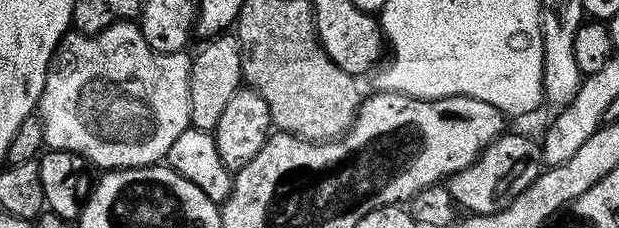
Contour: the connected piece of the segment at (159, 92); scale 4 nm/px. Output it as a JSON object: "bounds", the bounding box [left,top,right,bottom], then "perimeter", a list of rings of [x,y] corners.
{"bounds":[36,20,191,172],"perimeter":[[[134,20],[117,22],[108,28],[104,28],[98,34],[66,33],[58,42],[56,49],[54,49],[54,55],[44,80],[42,95],[36,107],[36,113],[44,124],[46,146],[51,150],[67,150],[73,154],[79,154],[91,167],[93,165],[99,166],[99,171],[102,172],[127,170],[137,166],[152,166],[161,163],[165,159],[168,148],[172,148],[172,144],[176,141],[176,136],[180,136],[180,132],[191,129],[190,101],[188,100],[188,80],[190,79],[191,61],[191,55],[186,52],[180,54],[161,54],[156,52],[150,47],[148,40],[144,40],[142,30],[138,26],[137,21]]]}

